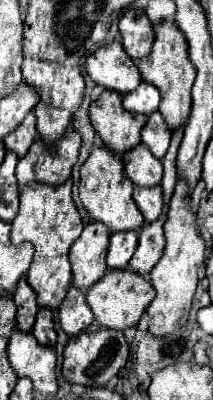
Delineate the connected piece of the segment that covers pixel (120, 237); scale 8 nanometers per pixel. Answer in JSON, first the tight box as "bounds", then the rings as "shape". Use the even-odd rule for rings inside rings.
{"bounds":[107,232,137,270],"shape":[[[115,232],[115,234],[111,234],[109,250],[107,250],[107,266],[111,270],[127,268],[135,248],[137,248],[137,232]]]}

